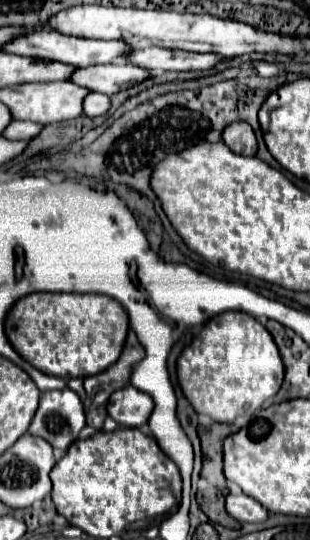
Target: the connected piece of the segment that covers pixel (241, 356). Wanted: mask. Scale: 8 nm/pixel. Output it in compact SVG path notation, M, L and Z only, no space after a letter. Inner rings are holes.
M224 312L206 322L206 326L194 336L192 344L184 348L178 358L178 380L198 414L206 414L216 422L234 422L234 418L260 409L280 390L284 382L284 364L272 334L254 316L244 312Z

